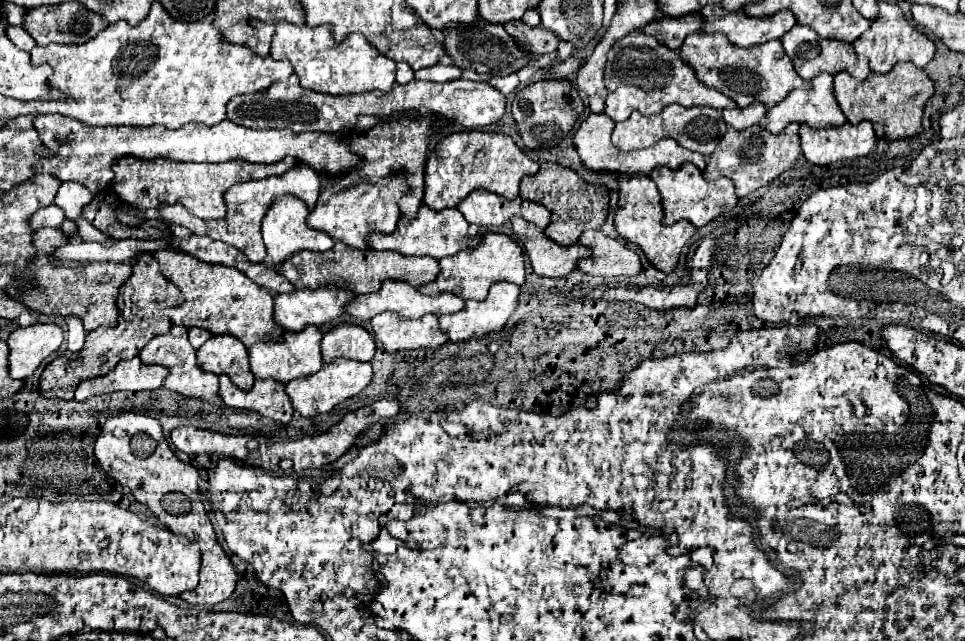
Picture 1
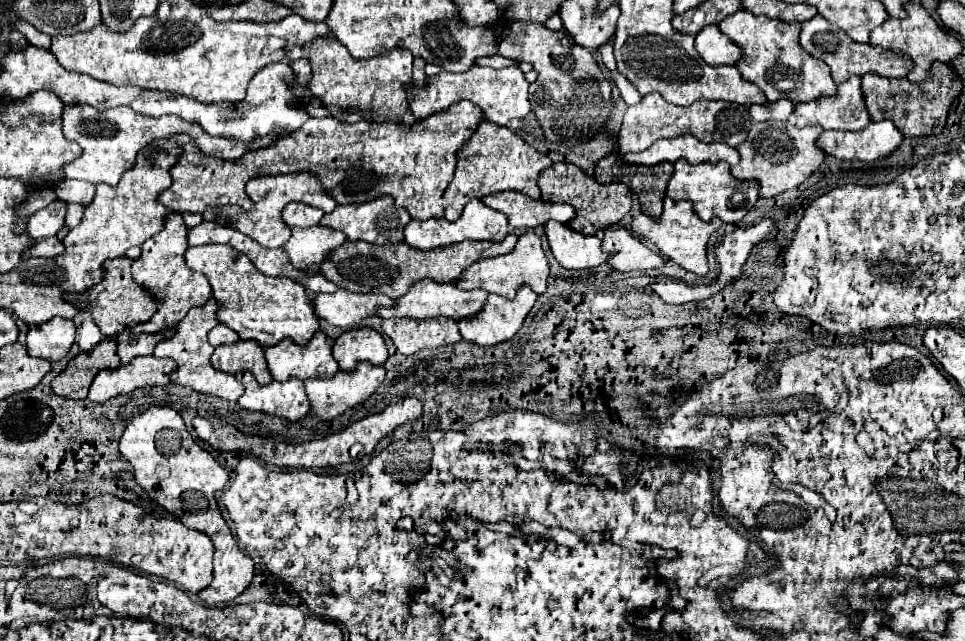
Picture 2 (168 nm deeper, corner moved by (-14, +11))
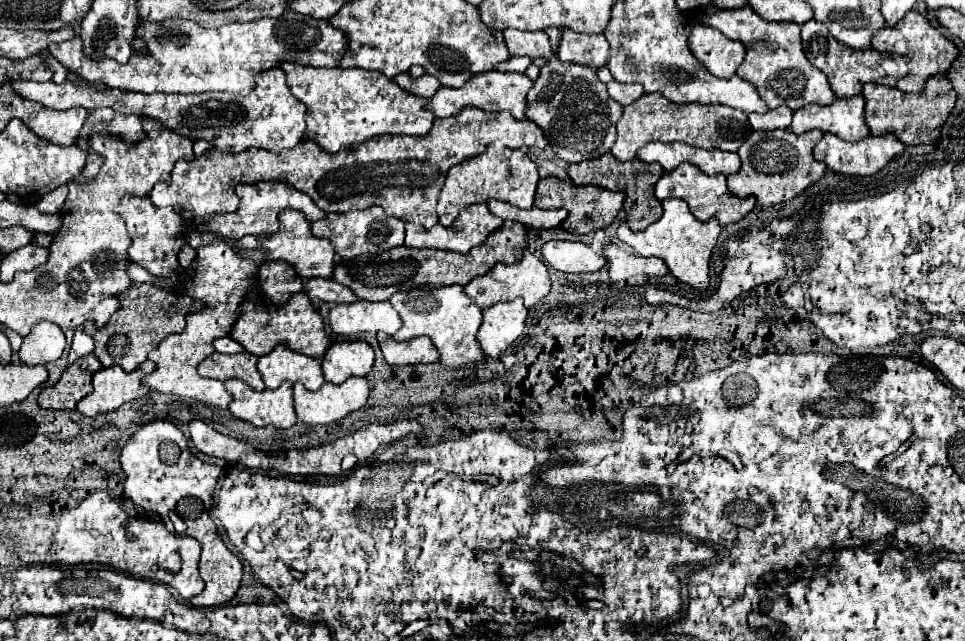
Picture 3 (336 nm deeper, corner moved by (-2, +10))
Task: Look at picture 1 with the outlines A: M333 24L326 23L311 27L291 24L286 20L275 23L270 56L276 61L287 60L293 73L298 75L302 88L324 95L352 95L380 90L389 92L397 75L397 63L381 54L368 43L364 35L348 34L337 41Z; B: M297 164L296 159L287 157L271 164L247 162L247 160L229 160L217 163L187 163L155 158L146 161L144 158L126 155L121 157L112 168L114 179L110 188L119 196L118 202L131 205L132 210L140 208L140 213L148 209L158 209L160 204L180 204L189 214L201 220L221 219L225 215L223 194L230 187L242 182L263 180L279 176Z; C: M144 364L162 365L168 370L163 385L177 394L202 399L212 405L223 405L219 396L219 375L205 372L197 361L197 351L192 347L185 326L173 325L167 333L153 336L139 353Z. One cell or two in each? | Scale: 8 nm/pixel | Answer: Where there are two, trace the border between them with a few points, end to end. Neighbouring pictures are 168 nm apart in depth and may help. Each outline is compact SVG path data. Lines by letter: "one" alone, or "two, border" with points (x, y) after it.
A: one
B: one
C: one

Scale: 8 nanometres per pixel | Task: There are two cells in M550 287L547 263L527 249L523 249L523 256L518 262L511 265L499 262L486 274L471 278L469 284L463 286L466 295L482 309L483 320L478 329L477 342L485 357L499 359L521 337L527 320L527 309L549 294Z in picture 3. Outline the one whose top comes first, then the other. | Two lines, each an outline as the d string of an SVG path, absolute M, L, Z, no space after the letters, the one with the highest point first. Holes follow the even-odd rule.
M523 249L523 256L518 262L505 265L503 262L495 264L486 274L471 278L469 284L463 286L466 295L481 309L493 306L497 302L510 302L518 297L522 298L526 309L549 294L551 281L549 268L543 259L536 258L527 249Z
M522 298L497 302L482 309L483 320L477 333L477 342L485 357L499 359L513 345L525 329L527 309Z

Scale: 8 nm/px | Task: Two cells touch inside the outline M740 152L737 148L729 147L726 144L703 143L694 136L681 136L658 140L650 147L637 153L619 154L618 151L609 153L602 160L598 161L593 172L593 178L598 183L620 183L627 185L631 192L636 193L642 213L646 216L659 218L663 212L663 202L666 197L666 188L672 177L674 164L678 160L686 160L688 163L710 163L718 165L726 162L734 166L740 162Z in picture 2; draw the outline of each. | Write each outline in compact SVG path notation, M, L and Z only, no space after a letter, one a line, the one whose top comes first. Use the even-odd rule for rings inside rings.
M681 136L658 140L650 147L637 153L621 153L622 159L626 162L641 165L658 165L668 161L676 163L678 160L686 160L688 163L710 163L718 165L726 162L734 166L740 162L740 152L737 148L729 147L726 144L703 143L694 136Z
M618 151L609 153L602 160L598 161L593 172L593 178L598 183L620 183L627 185L631 192L636 193L642 213L646 216L659 218L663 212L663 202L666 197L666 188L672 177L674 164L664 161L658 165L641 165L626 162Z

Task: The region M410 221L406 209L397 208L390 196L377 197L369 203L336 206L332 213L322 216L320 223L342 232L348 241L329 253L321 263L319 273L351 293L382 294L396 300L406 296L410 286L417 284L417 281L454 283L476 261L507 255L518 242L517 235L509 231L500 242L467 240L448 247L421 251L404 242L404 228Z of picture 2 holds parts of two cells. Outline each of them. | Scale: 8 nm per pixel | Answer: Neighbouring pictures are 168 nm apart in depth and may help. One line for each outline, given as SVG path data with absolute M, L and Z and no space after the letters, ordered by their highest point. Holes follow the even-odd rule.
M383 196L377 197L369 203L336 206L332 213L322 216L320 223L326 228L342 232L348 241L366 241L372 245L395 245L404 242L404 228L410 221L411 218L406 209L397 208L395 201L391 200L390 196Z
M509 231L500 242L467 240L448 247L437 247L421 251L406 242L395 245L372 245L366 241L346 241L329 253L321 263L319 273L329 281L347 289L351 293L382 294L391 299L399 299L409 293L410 286L417 281L431 280L437 283L454 283L470 265L486 258L507 255L513 251L518 237Z

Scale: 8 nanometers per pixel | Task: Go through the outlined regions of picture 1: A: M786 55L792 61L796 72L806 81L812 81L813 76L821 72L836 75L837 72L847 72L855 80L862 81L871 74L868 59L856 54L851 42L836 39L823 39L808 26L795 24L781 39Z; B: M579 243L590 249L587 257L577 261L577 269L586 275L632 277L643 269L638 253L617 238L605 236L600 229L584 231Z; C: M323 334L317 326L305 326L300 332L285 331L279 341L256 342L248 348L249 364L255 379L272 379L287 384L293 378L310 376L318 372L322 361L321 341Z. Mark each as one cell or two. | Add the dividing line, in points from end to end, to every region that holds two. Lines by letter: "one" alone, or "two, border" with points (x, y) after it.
A: one
B: one
C: one

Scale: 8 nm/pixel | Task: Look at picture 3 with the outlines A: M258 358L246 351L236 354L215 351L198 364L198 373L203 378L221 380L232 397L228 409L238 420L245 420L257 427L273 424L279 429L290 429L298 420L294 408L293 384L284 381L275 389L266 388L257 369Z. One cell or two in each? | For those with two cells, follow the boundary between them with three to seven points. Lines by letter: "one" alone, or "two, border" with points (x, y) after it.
A: two, border (222, 382), (229, 377), (238, 377), (253, 389), (261, 390), (266, 388)

